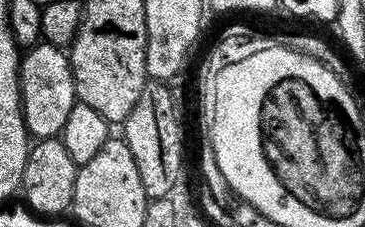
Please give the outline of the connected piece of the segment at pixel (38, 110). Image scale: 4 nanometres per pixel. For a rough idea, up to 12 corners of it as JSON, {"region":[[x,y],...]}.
{"region":[[39,41],[21,56],[22,116],[61,136],[76,102],[69,54]]}

